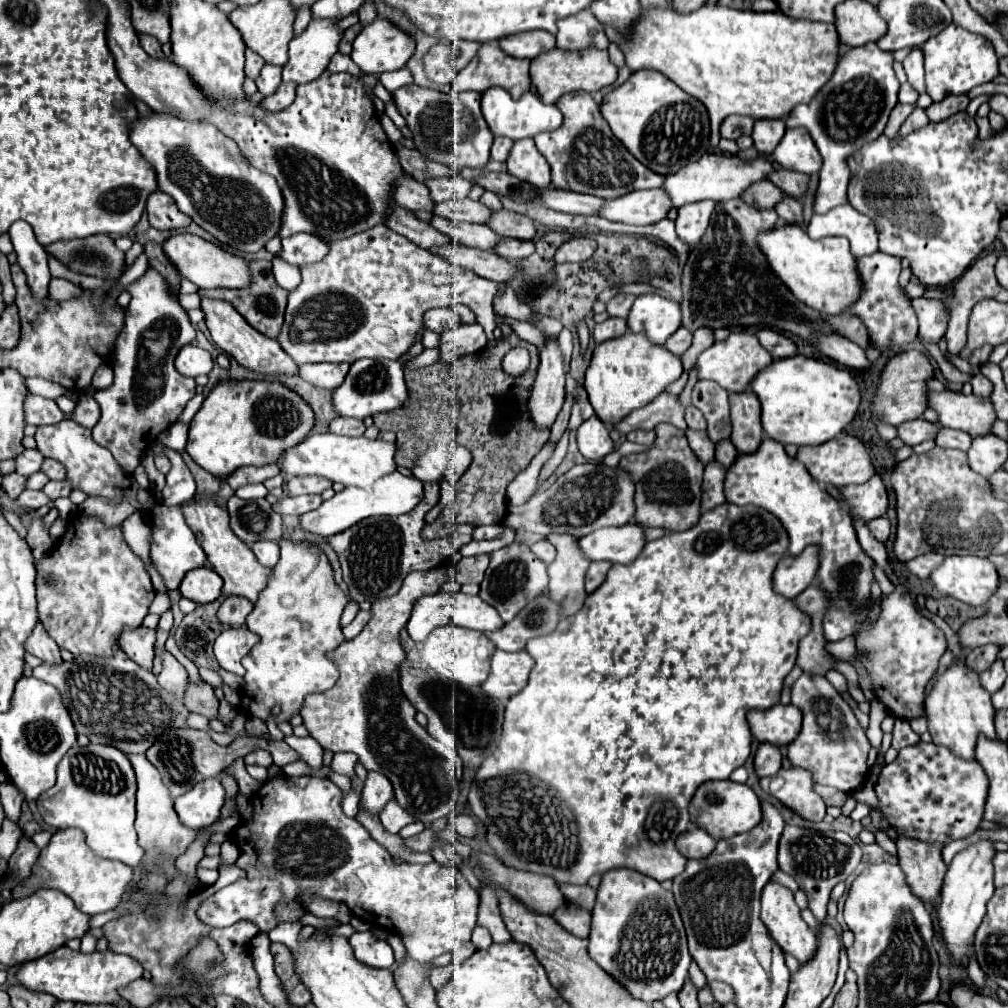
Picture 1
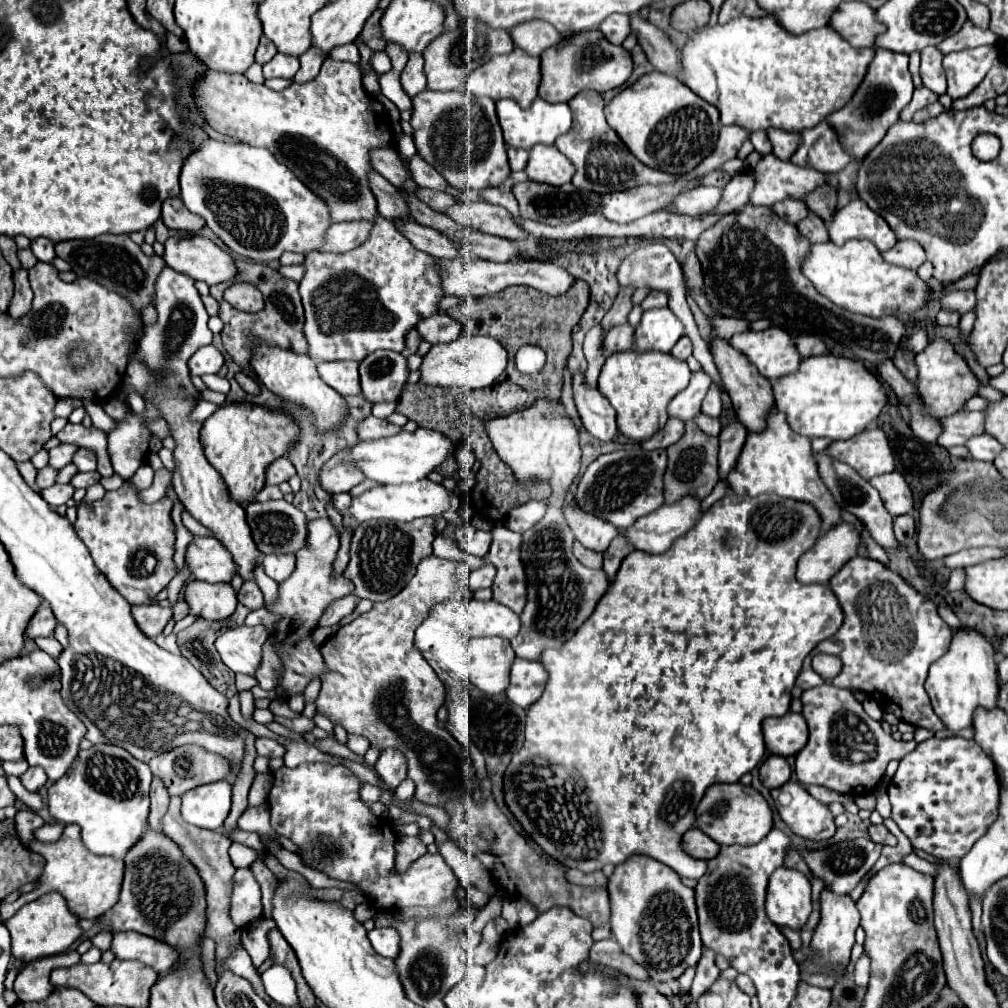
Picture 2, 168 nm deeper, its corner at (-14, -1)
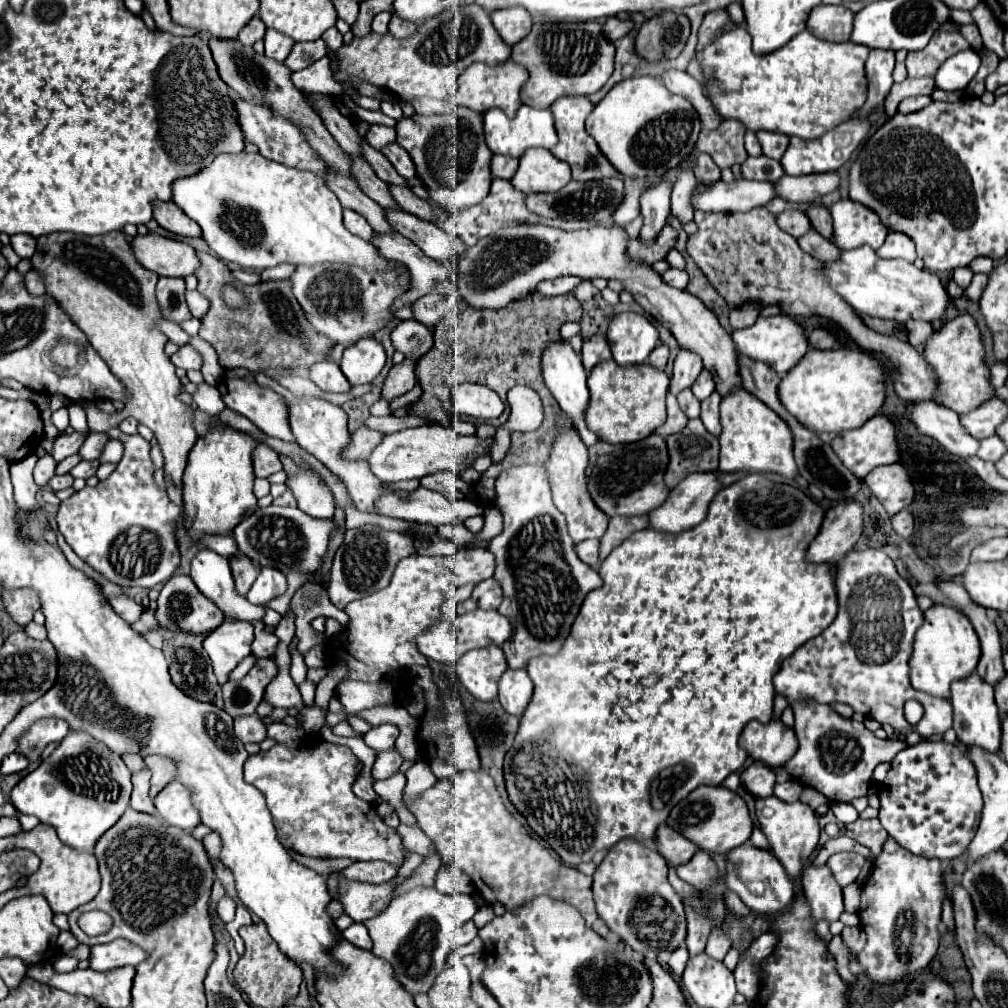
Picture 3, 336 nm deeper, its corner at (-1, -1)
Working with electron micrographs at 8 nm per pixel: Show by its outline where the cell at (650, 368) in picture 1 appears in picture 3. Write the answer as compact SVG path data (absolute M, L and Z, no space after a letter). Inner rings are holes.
M614 359L600 361L588 379L590 411L586 411L588 429L606 443L634 443L652 435L666 421L666 391L670 377L650 365L622 367Z

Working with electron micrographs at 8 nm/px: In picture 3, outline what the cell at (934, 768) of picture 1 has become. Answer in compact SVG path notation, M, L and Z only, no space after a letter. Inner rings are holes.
M920 741L916 745L902 749L892 759L892 767L880 787L882 827L898 845L920 857L940 859L940 861L950 861L960 857L976 835L980 813L982 813L982 793L976 785L976 769L958 743Z

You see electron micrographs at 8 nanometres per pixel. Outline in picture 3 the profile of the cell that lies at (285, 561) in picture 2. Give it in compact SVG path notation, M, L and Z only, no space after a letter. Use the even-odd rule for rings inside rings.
M260 567L260 573L248 591L248 601L254 605L268 603L270 599L282 595L286 591L286 577L282 571L276 571L272 567Z

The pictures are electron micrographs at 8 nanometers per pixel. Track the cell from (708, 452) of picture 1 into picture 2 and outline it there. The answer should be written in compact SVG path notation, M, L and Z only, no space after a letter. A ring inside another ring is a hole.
M697 413L697 417L693 417L693 421L695 421L707 435L719 435L719 431L721 431L719 419L711 419L709 415Z

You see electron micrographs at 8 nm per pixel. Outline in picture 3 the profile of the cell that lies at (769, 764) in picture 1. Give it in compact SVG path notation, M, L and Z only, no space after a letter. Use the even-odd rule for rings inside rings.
M754 761L748 769L740 773L742 783L754 797L766 797L772 795L776 785L776 775L770 767L766 767L762 761Z

